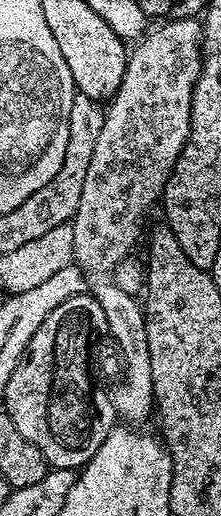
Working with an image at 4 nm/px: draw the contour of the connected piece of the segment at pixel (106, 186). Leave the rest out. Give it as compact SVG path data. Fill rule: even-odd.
M174 18L172 20L162 21L160 25L158 26L161 26L161 27L159 27L158 30L150 29L148 33L146 33L144 37L142 37L140 41L138 41L136 45L134 45L134 46L137 46L137 45L138 46L135 47L134 50L132 47L132 49L128 51L128 54L125 60L125 71L123 72L123 84L119 84L119 88L115 92L115 96L111 99L108 99L107 109L105 110L105 119L103 120L103 128L99 128L99 140L95 140L95 152L91 152L91 164L87 164L87 176L83 180L83 192L79 192L79 208L75 212L75 216L73 217L73 221L72 221L72 226L74 228L73 262L76 263L76 265L80 266L81 270L84 271L84 273L87 275L89 284L91 287L92 296L96 300L96 302L99 304L99 308L103 308L103 316L107 316L108 337L110 339L113 337L113 342L115 345L117 345L118 352L121 353L121 362L123 365L125 365L125 371L122 372L121 379L119 379L118 382L114 384L114 386L111 386L111 389L109 390L109 399L111 400L111 404L113 405L113 413L114 415L116 415L118 419L120 419L122 423L125 423L125 424L145 424L141 422L147 421L149 418L149 414L151 418L151 415L154 413L155 403L153 400L153 385L151 384L151 352L148 351L147 349L147 324L145 323L145 311L143 309L142 303L138 301L138 299L134 297L134 295L128 294L127 292L123 292L123 288L119 288L119 284L116 282L113 273L117 269L119 260L123 260L124 258L130 257L130 255L134 253L133 245L136 244L137 237L139 237L141 234L141 221L144 220L145 213L147 213L148 210L151 209L152 206L156 204L156 202L158 205L159 199L162 197L162 195L164 195L165 185L167 184L167 180L171 176L171 172L175 168L175 164L179 160L179 156L183 152L183 148L187 144L187 136L189 135L189 129L191 128L191 100L193 99L193 89L195 88L195 84L197 83L197 81L199 80L199 76L201 75L201 63L203 61L201 57L201 22L198 21L197 18Z

